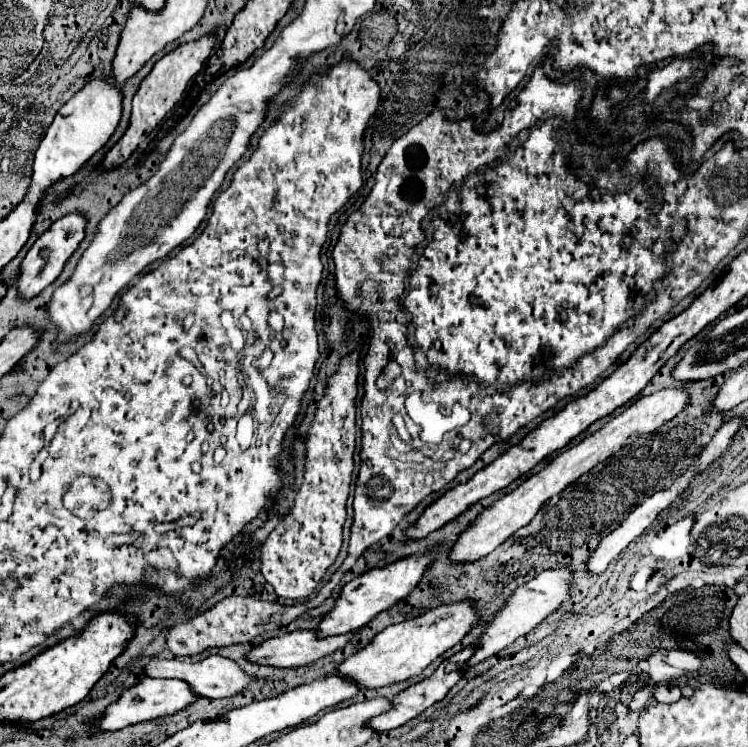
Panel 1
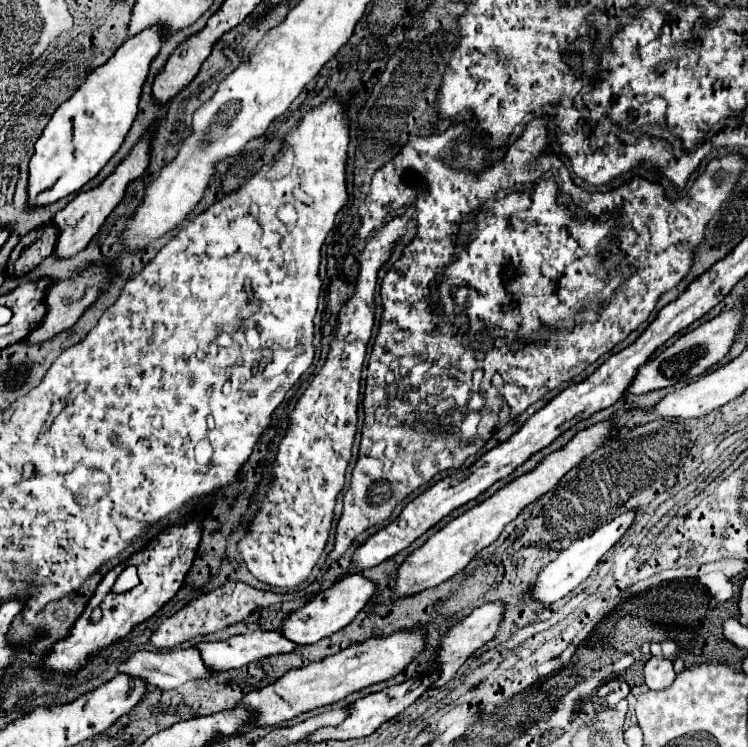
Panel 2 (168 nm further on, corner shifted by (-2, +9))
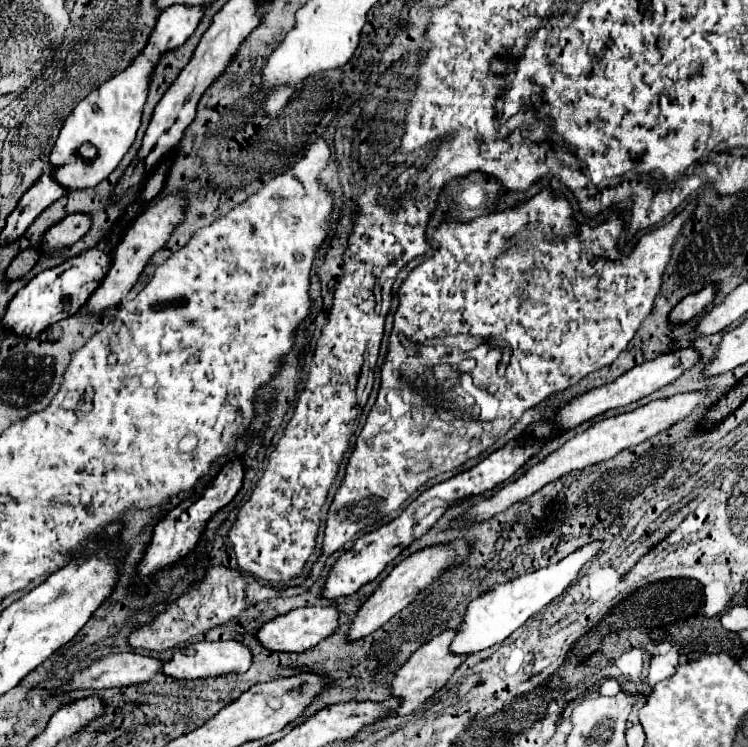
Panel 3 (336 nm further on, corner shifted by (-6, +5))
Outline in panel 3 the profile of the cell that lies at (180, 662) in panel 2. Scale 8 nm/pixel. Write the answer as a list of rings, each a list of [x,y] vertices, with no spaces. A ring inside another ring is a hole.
[[[114,654],[104,656],[82,672],[76,672],[68,686],[60,690],[82,690],[82,688],[114,688],[150,682],[158,672],[162,672],[164,662],[142,654]]]

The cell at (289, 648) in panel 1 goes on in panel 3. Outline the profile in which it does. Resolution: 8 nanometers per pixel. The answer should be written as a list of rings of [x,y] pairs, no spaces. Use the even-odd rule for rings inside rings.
[[[238,640],[228,642],[194,642],[174,652],[174,658],[164,664],[162,672],[174,678],[182,680],[194,680],[194,678],[208,678],[208,676],[224,676],[230,672],[246,672],[252,666],[252,650],[246,648]]]

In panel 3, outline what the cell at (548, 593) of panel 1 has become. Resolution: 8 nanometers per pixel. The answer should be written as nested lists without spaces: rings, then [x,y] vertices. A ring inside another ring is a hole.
[[[446,630],[440,636],[432,638],[430,642],[426,642],[424,646],[420,646],[414,652],[414,660],[408,660],[400,672],[396,672],[396,678],[392,682],[392,696],[400,696],[404,702],[398,708],[396,714],[410,714],[414,712],[420,704],[424,704],[432,694],[436,694],[438,690],[442,690],[446,686],[446,682],[452,678],[454,670],[466,662],[464,656],[450,652],[450,644],[454,640],[454,636],[458,634],[458,630]]]

